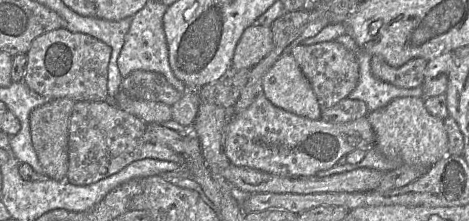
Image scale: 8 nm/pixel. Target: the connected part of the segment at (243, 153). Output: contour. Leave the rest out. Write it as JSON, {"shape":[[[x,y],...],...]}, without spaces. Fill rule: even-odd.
{"shape":[[[261,92],[248,108],[234,114],[227,128],[225,154],[230,163],[236,166],[284,177],[312,177],[337,165],[342,157],[355,149],[369,149],[374,141],[375,135],[366,117],[341,124],[332,124],[323,119],[311,120],[276,107]]]}

